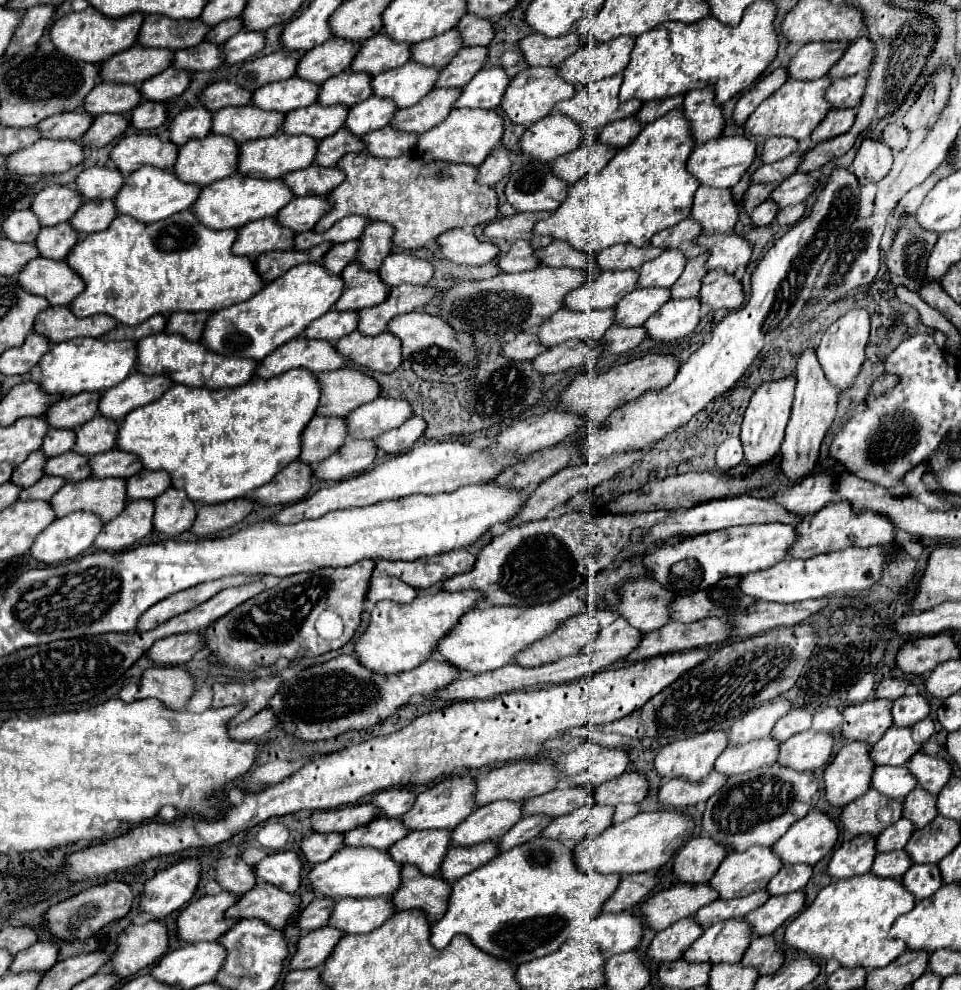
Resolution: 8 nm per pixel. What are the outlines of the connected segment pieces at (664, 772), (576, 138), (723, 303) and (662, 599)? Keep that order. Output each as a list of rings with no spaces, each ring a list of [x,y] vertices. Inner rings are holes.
[[[705,731],[681,741],[673,741],[665,747],[661,747],[655,755],[655,771],[663,779],[685,779],[689,783],[697,783],[703,777],[707,777],[713,771],[713,763],[719,757],[719,753],[727,747],[727,733],[725,731]]]
[[[547,115],[533,123],[519,139],[521,153],[529,155],[533,161],[555,161],[557,157],[571,153],[579,147],[585,133],[575,121],[561,115]]]
[[[721,269],[709,271],[701,281],[699,301],[711,309],[739,309],[743,303],[741,283]]]
[[[637,579],[621,587],[621,603],[613,611],[641,631],[655,631],[669,623],[675,597],[675,591],[657,585],[653,579]]]

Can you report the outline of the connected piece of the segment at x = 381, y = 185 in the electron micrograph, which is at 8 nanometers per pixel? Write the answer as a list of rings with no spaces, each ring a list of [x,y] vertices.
[[[363,151],[349,153],[337,167],[345,173],[345,179],[327,195],[331,209],[313,227],[313,231],[319,233],[347,215],[361,215],[367,217],[367,221],[389,223],[395,229],[393,245],[403,251],[415,251],[449,229],[475,227],[497,217],[497,195],[493,187],[475,183],[477,167],[471,165],[451,165],[443,161],[423,165],[423,161],[411,155],[379,159]]]

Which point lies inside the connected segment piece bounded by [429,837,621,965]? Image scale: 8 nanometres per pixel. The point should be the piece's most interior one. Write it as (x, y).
(516, 908)

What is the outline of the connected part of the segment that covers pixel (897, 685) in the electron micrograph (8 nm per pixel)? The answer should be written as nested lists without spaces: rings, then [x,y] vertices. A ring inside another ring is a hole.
[[[883,679],[883,681],[877,685],[877,689],[875,689],[875,697],[877,697],[877,699],[895,701],[895,699],[899,699],[899,697],[905,693],[907,685],[909,685],[909,683],[903,681],[903,679]]]

